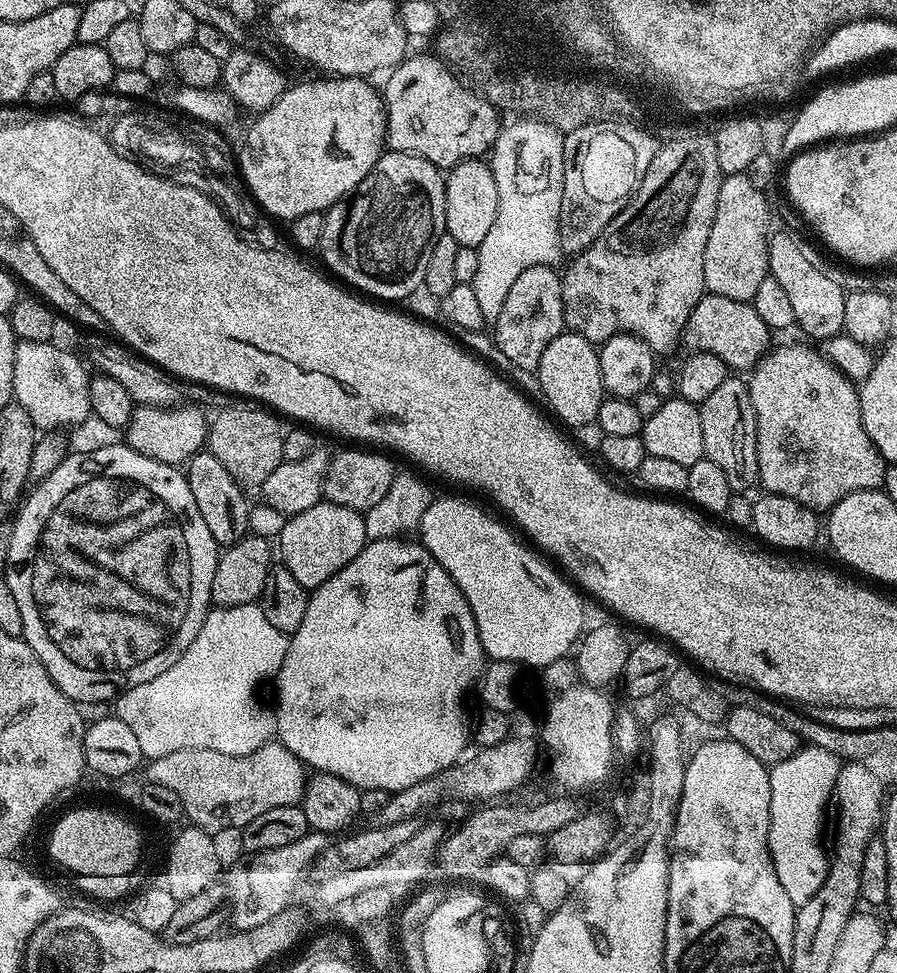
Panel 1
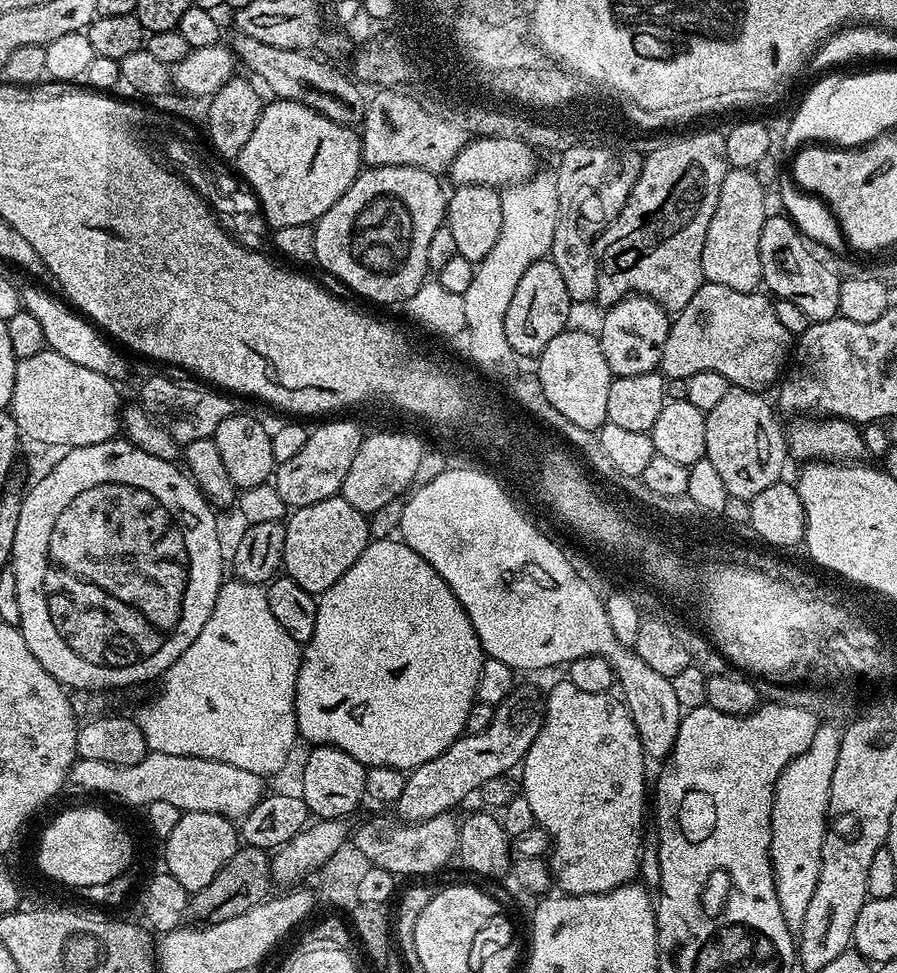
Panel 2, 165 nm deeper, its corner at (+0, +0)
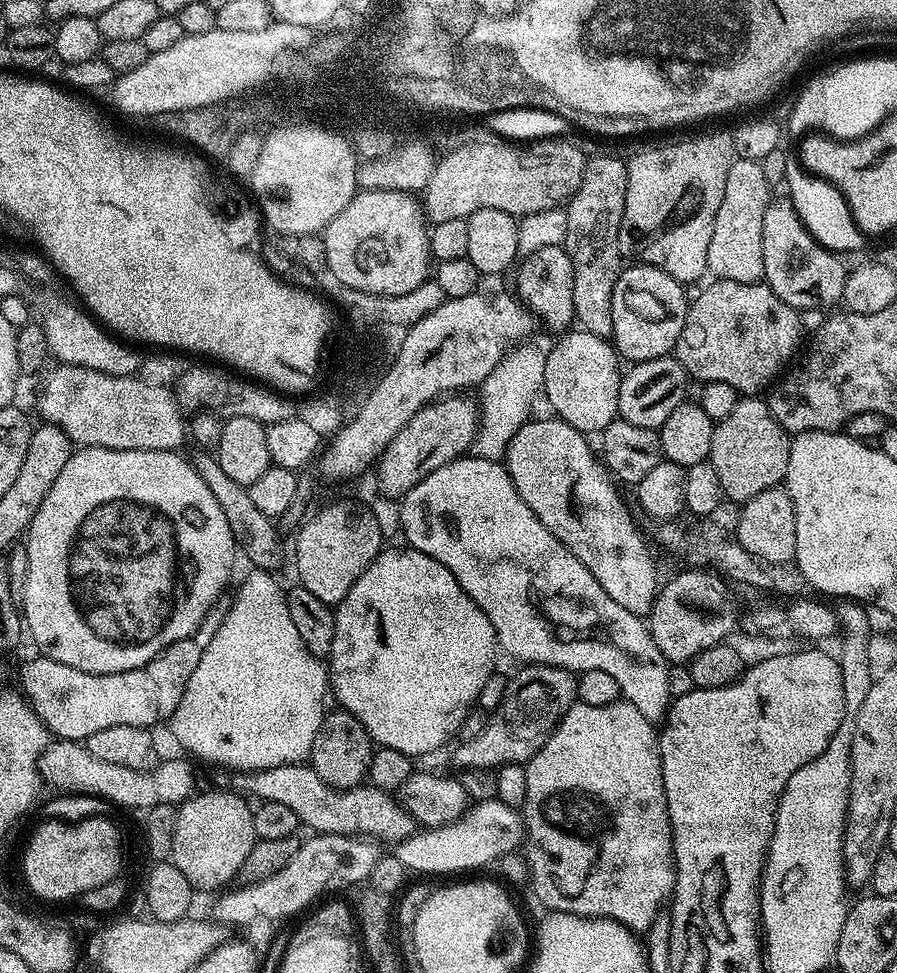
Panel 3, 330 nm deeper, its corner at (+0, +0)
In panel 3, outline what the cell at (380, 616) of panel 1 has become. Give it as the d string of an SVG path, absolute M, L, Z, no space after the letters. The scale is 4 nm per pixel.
M385 547L381 550L374 558L374 562L370 562L370 566L366 566L366 570L362 570L362 578L358 578L358 582L354 582L354 586L350 586L346 598L342 598L342 602L335 605L334 642L332 652L326 658L326 667L330 677L331 691L334 696L336 692L336 700L340 703L337 705L343 711L354 714L354 718L358 718L358 722L364 724L364 729L372 739L373 745L390 750L402 750L402 754L419 758L419 756L426 755L427 752L438 751L451 736L455 737L459 733L462 718L466 718L468 709L479 701L482 686L486 686L486 682L497 671L498 645L494 626L490 626L490 618L486 618L486 614L482 614L482 610L473 602L470 594L466 594L466 590L462 590L462 586L458 586L458 578L454 578L454 574L450 574L450 570L446 570L446 566L442 566L442 562L434 562L434 558L422 554L414 547L403 547Z

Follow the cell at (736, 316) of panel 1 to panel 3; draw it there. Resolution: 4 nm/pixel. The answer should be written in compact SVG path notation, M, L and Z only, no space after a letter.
M714 280L688 306L686 322L674 349L679 364L691 379L705 384L710 381L729 383L742 396L754 396L765 391L785 369L784 365L794 354L804 336L800 312L778 298L767 283L758 284Z

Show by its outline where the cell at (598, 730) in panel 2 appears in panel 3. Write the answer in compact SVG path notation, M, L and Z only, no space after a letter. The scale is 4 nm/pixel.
M621 698L610 706L586 706L579 702L560 719L560 724L550 734L550 738L528 761L526 774L526 798L522 805L524 822L523 851L528 861L530 889L545 904L548 912L565 912L585 918L613 920L633 934L644 934L657 915L665 911L676 889L676 857L672 855L672 827L666 806L666 790L662 782L662 758L660 738L653 721L642 718L638 706Z

